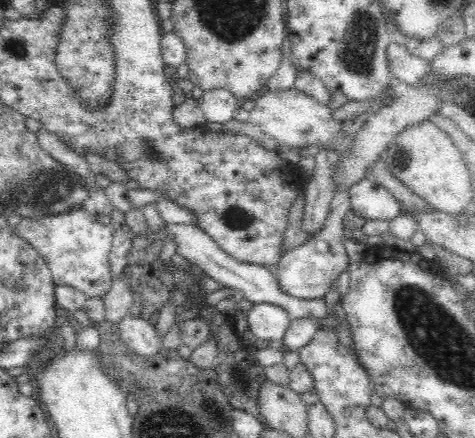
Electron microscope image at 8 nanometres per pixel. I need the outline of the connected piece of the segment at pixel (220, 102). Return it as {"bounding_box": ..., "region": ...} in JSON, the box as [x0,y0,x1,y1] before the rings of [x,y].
{"bounding_box":[198,89,239,123],"region":[[[226,89],[205,91],[198,100],[198,105],[208,122],[226,123],[232,119],[234,111],[239,108],[237,99]]]}

